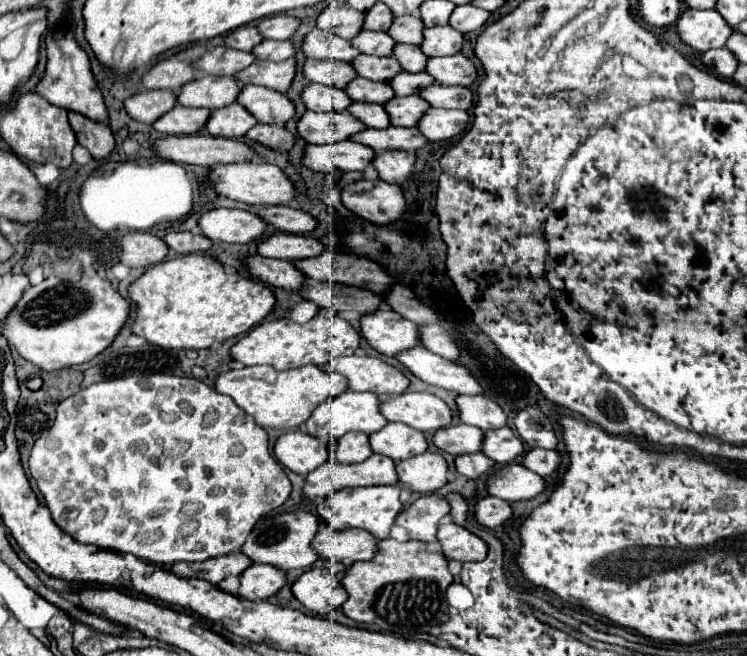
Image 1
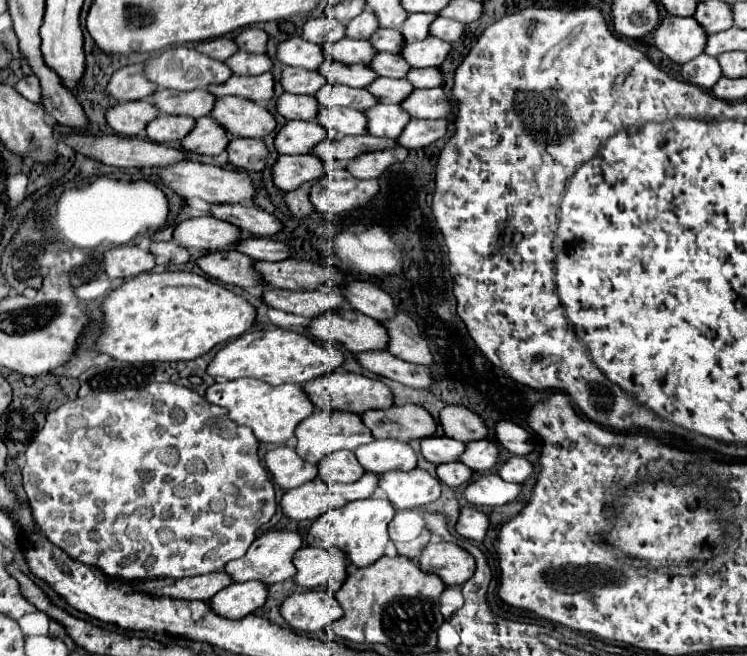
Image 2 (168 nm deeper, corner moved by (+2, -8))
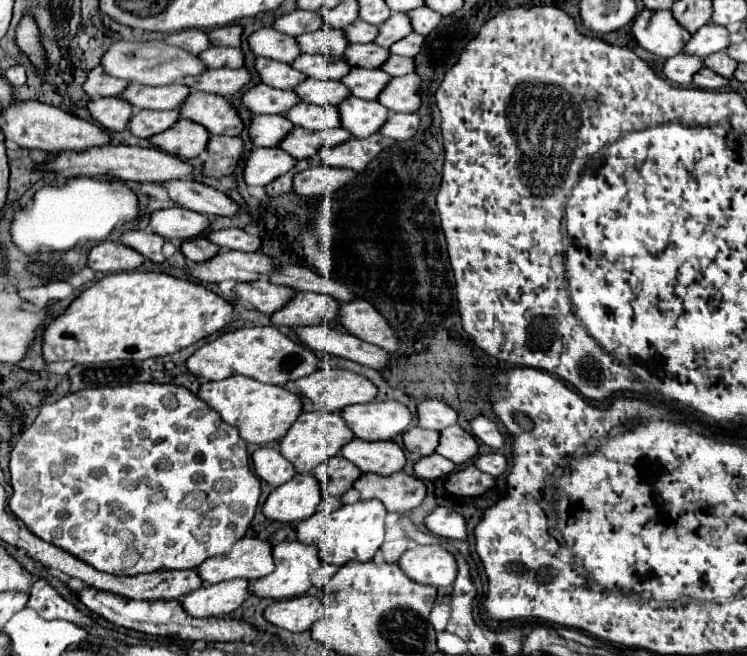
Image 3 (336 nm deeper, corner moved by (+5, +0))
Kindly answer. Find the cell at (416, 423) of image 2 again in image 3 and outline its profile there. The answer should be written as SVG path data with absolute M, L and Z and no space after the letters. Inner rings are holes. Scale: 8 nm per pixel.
M367 402L367 404L353 404L341 410L343 420L355 432L357 438L373 440L391 440L397 434L403 434L411 422L413 414L401 402Z

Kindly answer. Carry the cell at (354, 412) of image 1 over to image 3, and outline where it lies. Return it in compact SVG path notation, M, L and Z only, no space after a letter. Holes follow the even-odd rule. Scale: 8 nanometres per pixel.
M303 412L289 428L289 434L285 434L279 448L281 448L281 454L289 462L293 462L295 470L303 472L303 470L315 470L329 456L339 454L341 448L353 440L353 436L355 436L353 430L345 426L345 420L341 418L339 412Z

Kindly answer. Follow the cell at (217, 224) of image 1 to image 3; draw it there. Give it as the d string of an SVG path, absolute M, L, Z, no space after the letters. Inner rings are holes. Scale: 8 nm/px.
M167 208L153 212L149 226L163 238L191 240L201 236L211 226L211 220L187 208Z

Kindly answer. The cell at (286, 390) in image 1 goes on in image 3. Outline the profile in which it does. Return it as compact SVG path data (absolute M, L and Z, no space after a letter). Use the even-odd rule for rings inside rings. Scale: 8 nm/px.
M231 376L217 382L203 382L199 388L199 398L203 398L211 408L215 408L227 424L239 428L241 438L251 444L267 444L273 440L281 440L291 424L299 418L301 398L297 394L287 392L283 386L261 384L253 378Z

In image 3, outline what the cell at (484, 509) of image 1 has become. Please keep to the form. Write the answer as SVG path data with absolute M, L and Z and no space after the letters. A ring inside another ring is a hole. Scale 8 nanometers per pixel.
M439 506L433 514L425 518L425 524L437 536L453 538L453 540L467 540L465 516L453 508Z

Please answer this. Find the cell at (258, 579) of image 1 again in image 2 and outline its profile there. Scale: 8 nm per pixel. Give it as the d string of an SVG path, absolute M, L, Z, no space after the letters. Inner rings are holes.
M232 582L208 600L214 614L222 618L244 618L266 602L266 586L262 582Z

